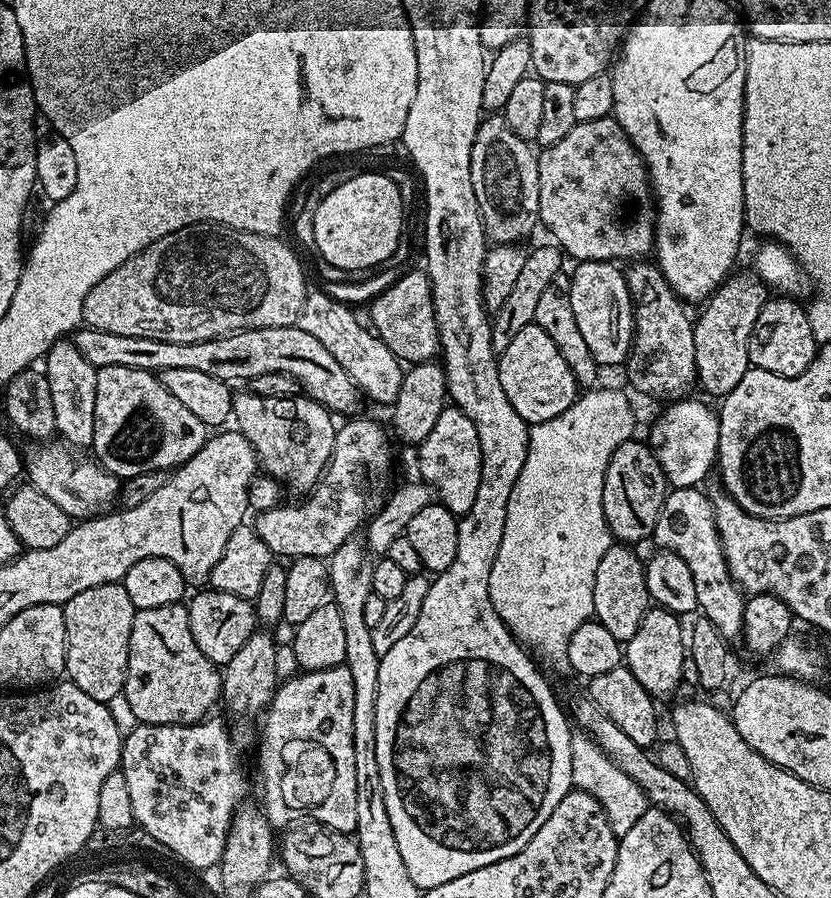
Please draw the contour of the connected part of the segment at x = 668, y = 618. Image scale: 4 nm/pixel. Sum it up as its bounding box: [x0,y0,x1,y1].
[623,606,686,698]

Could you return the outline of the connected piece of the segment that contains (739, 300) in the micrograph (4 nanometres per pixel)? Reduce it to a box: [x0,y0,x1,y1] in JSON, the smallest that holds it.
[692,272,770,398]

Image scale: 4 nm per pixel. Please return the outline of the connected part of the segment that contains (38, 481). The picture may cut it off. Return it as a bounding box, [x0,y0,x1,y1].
[26,442,121,522]

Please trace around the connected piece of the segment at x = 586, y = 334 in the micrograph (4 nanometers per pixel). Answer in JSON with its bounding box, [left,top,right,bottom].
[570,260,634,365]

